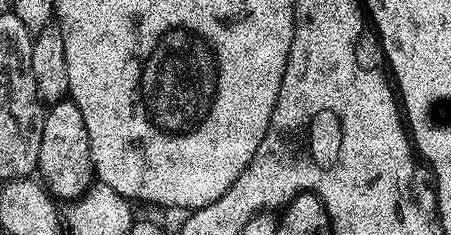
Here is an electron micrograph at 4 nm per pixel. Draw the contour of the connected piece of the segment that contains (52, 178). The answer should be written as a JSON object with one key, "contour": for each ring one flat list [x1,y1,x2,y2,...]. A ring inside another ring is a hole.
{"contour":[[63,100,53,103,46,110,44,136,40,136,37,173,46,189,58,200,81,198,95,181,88,128,84,124,84,116,80,116,80,108,76,108,74,102]]}

